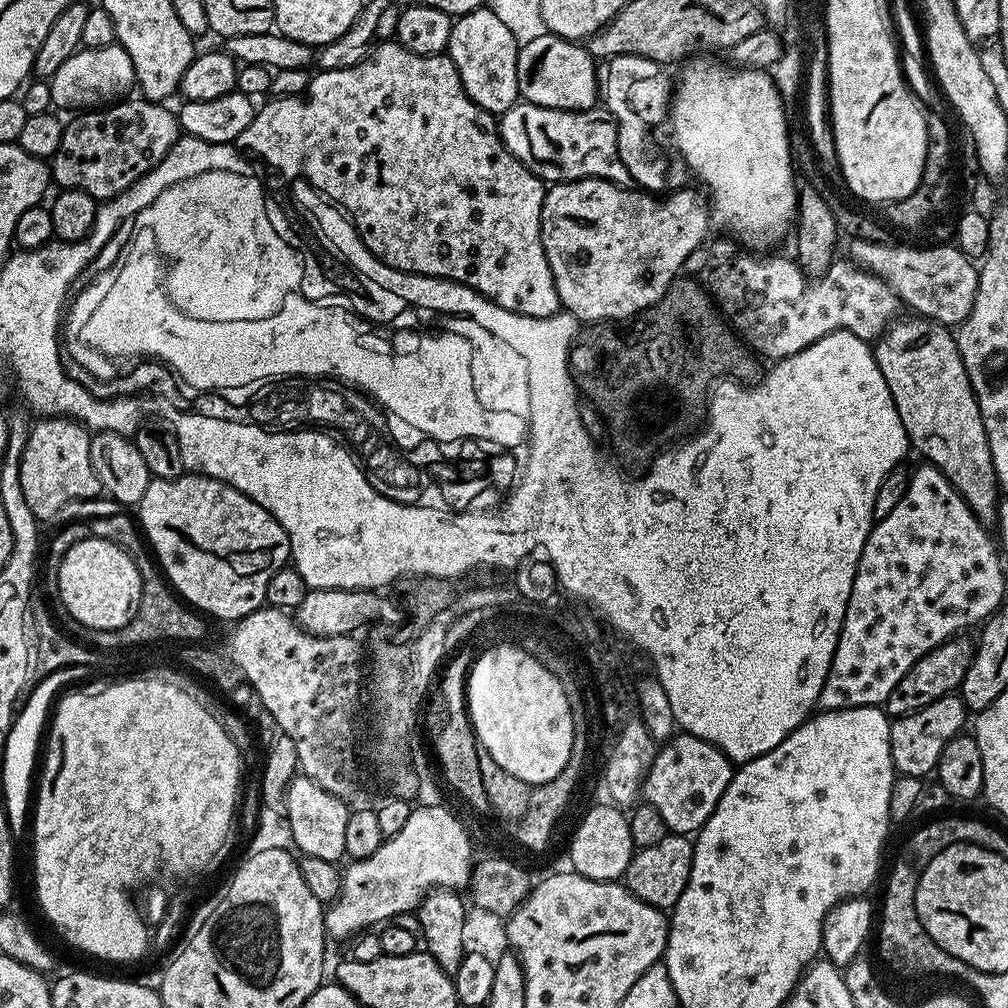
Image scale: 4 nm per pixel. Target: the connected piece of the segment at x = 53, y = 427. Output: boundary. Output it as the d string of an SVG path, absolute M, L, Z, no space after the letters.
M63 416L40 418L37 421L37 424L35 421L31 425L28 441L20 459L20 481L22 494L26 494L26 502L30 510L34 510L37 520L47 522L51 516L58 515L67 504L72 504L75 500L92 500L96 495L101 495L102 489L90 462L92 436L89 429Z

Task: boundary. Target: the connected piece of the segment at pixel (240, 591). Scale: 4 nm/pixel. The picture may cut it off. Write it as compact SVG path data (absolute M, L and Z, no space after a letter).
M185 474L173 480L149 479L138 511L139 527L169 585L193 609L209 617L235 622L256 611L266 601L270 578L289 563L292 554L286 530L265 508L234 490L234 486L209 476Z

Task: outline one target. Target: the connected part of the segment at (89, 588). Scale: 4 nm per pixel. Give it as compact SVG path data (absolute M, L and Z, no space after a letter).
M82 538L77 544L70 546L70 550L66 550L57 568L60 569L56 572L56 588L60 591L60 600L72 620L82 622L88 628L97 628L100 632L109 632L126 626L136 616L142 594L139 570L132 557L117 544L111 544L108 540Z

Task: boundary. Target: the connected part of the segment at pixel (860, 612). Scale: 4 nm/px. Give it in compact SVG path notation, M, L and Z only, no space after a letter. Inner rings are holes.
M924 462L921 465L921 468L913 467L911 469L906 494L902 494L898 506L894 506L894 510L890 510L890 514L886 518L873 523L872 533L866 538L866 546L862 546L862 558L858 558L858 570L854 574L854 586L850 590L850 602L846 602L846 614L840 627L838 646L834 650L834 658L830 662L828 677L822 686L822 694L818 701L819 707L825 712L837 712L843 708L867 708L883 705L887 701L890 690L894 690L894 686L898 686L898 682L902 682L902 678L906 678L910 666L914 666L914 662L918 662L918 658L930 654L930 650L934 650L938 645L944 644L952 637L961 635L968 630L964 628L974 627L973 629L975 629L977 625L987 620L1001 604L1005 603L1004 568L1000 565L1002 556L998 551L997 541L993 537L992 540L988 537L989 529L980 522L971 507L963 500L962 494L941 472L930 463Z

